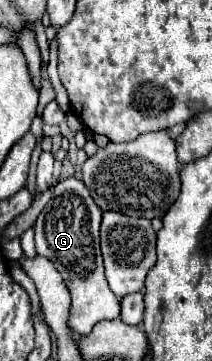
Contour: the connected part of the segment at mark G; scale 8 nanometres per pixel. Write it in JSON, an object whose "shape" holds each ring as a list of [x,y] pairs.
{"shape":[[[66,178],[56,184],[50,202],[40,212],[34,224],[36,252],[40,256],[46,256],[68,284],[68,290],[72,294],[70,328],[82,336],[92,332],[92,326],[96,322],[120,318],[120,300],[114,296],[104,278],[104,264],[98,240],[100,218],[102,210],[92,200],[84,182],[76,178]]]}

